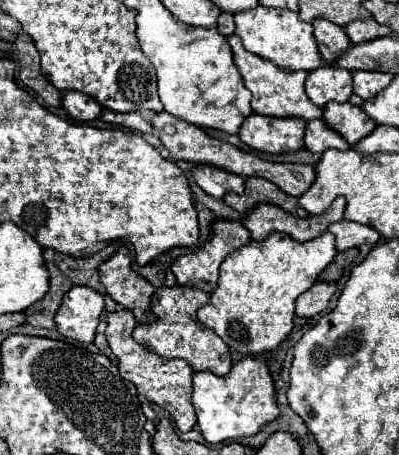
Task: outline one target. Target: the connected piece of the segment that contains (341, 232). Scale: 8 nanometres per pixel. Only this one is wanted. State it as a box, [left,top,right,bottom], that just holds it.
[329,219,381,251]

